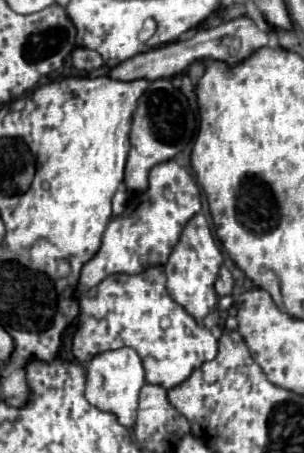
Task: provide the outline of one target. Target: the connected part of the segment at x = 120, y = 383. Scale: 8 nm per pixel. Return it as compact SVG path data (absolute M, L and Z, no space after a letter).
M121 347L113 351L103 351L95 355L87 363L87 387L85 387L85 399L101 409L115 413L119 423L125 427L131 427L135 423L135 413L137 413L137 399L139 399L139 389L145 385L145 373L141 359L135 349L131 347Z

